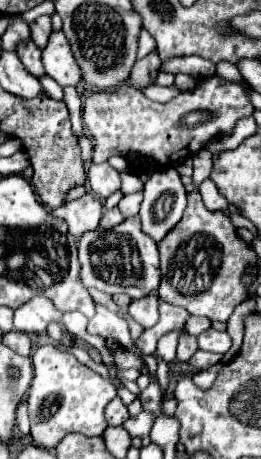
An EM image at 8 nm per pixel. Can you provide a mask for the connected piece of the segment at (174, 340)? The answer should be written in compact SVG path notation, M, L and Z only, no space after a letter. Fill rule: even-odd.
M184 329L170 331L170 333L166 333L166 335L158 341L156 353L158 353L166 363L172 363L172 361L174 361L174 357L176 357L176 345L178 345L178 339L180 339L182 333L184 333Z

